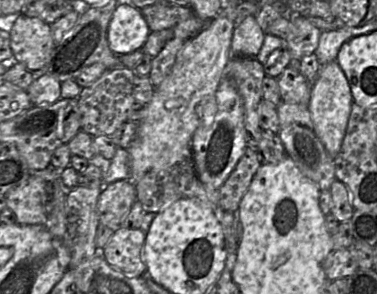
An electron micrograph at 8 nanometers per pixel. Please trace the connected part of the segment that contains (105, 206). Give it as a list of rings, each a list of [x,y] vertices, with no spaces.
[[[117,180],[104,185],[97,201],[99,223],[114,232],[121,227],[121,221],[135,201],[136,193],[131,180]]]

